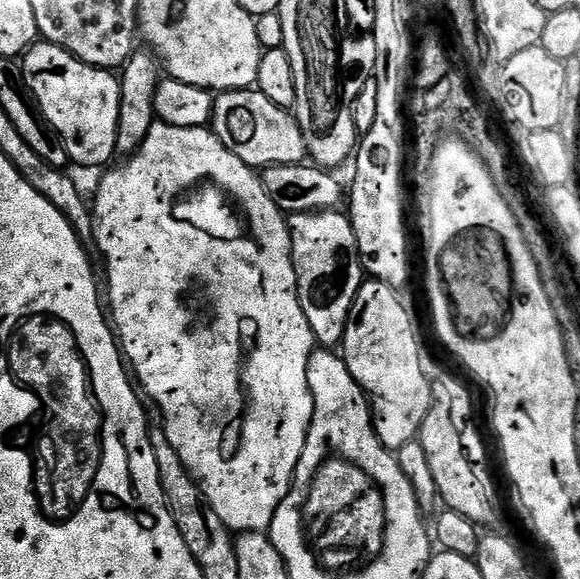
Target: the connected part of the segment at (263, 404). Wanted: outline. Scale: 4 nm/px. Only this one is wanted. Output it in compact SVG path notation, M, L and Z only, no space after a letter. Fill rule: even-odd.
M154 123L151 131L147 131L147 139L138 147L136 153L132 154L126 161L129 161L126 165L121 165L118 169L110 168L108 170L110 173L97 185L97 198L91 201L91 216L93 219L91 240L97 244L98 251L105 256L105 273L109 276L109 301L107 297L107 305L108 308L109 305L113 308L113 317L111 313L112 328L115 330L115 336L123 350L124 360L131 366L135 377L135 372L137 372L138 378L136 377L136 380L139 385L139 380L141 380L142 386L140 385L140 388L143 393L143 388L145 388L146 394L144 393L144 396L146 398L149 396L161 408L161 417L165 420L163 428L167 439L171 443L171 447L175 447L179 459L187 467L187 471L193 476L197 486L201 488L201 494L205 496L205 502L213 508L215 515L219 515L219 519L223 519L223 523L231 531L236 531L238 534L265 533L271 519L275 519L275 511L279 507L279 503L283 503L283 499L289 494L289 488L293 486L293 472L297 470L297 464L303 455L303 447L309 434L309 424L313 418L313 396L311 395L311 387L307 383L307 363L313 354L315 342L311 331L311 323L307 323L307 315L303 315L303 307L299 303L295 267L293 266L293 248L291 247L291 235L289 234L286 214L282 213L281 208L273 202L273 197L266 191L265 182L259 176L258 170L254 166L243 163L231 151L227 151L227 147L223 147L221 141L213 134L212 128L209 127L196 129L195 127L171 127L170 125Z

